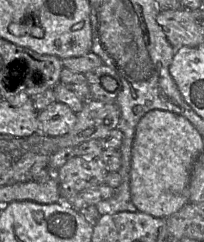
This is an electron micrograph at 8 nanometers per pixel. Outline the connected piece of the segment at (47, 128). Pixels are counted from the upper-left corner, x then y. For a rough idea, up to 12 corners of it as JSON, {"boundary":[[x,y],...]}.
{"boundary":[[54,102],[38,112],[39,132],[64,136],[77,121],[67,105]]}

